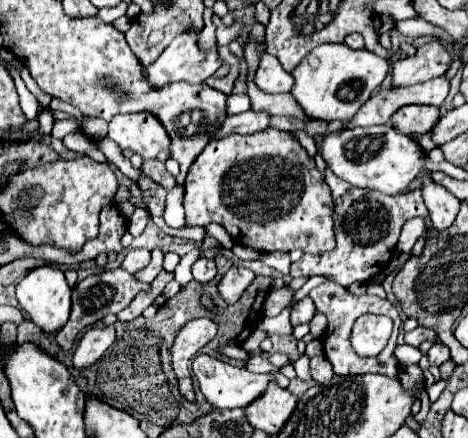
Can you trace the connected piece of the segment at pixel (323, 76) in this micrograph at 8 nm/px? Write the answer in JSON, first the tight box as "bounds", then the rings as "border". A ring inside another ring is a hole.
{"bounds":[290,44,388,122],"border":[[[322,44],[302,58],[298,68],[292,70],[294,88],[290,94],[302,106],[308,118],[332,122],[348,122],[356,116],[358,108],[370,98],[370,94],[382,84],[388,74],[386,58],[380,58],[372,52],[352,50],[346,44]]]}

